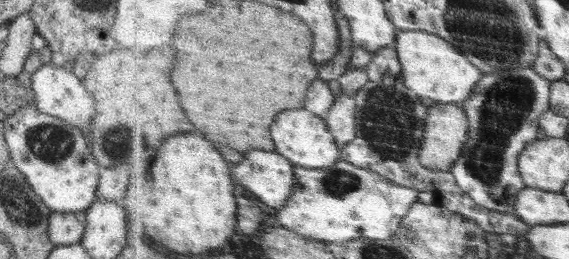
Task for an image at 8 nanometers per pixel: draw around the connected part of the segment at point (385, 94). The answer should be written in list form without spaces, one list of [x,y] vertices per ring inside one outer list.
[[[396,45],[375,52],[374,61],[366,68],[369,83],[354,96],[357,102],[357,137],[341,148],[342,160],[379,173],[398,185],[431,191],[446,208],[473,219],[488,232],[526,235],[534,228],[513,212],[496,211],[480,205],[460,187],[451,171],[428,169],[421,162],[421,147],[425,140],[430,106],[424,105],[424,97],[404,85],[403,65]]]

